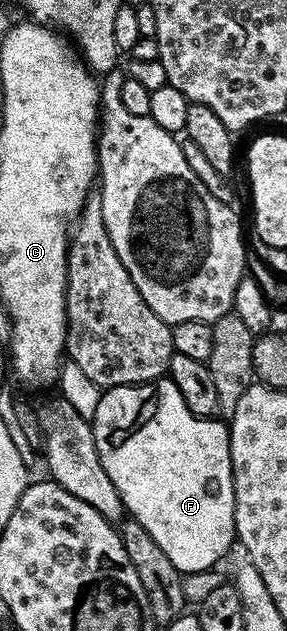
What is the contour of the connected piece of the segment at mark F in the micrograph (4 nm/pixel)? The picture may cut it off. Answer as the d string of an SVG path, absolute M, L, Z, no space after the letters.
M167 378L107 389L101 395L98 410L90 423L102 470L106 470L110 482L114 482L127 515L150 530L150 538L166 550L166 558L174 562L181 574L215 569L219 565L216 563L236 540L236 499L229 425L220 418L194 415L186 402L182 402L178 386Z

